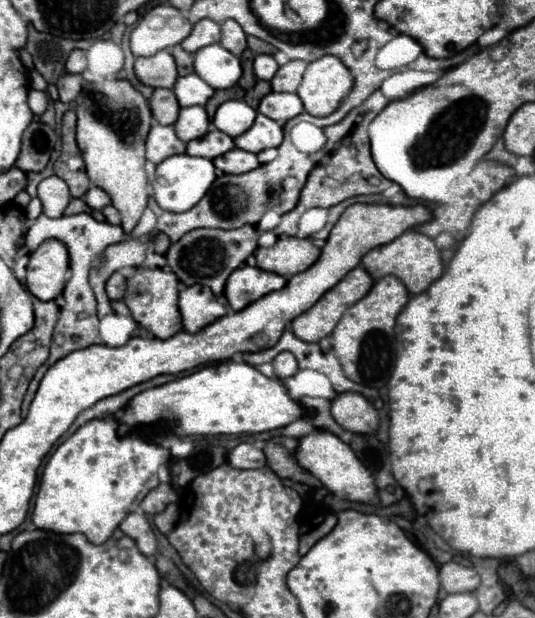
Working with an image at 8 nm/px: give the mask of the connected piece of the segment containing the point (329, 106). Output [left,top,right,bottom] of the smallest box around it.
[298,56,354,116]

